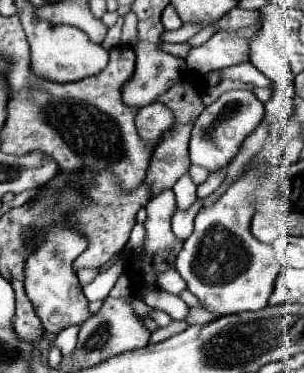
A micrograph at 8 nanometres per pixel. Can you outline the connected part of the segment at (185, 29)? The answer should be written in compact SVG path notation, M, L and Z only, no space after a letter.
M184 23L178 31L164 31L162 33L162 41L166 41L166 43L186 43L198 31L200 31L200 25Z

